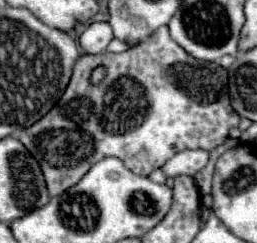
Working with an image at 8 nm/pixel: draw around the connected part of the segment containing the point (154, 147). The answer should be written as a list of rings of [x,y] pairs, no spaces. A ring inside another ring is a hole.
[[[161,26],[147,40],[121,54],[81,54],[73,66],[69,86],[57,106],[53,106],[53,110],[49,110],[49,114],[45,114],[39,122],[25,128],[19,140],[39,162],[49,194],[59,196],[75,186],[89,172],[91,164],[107,156],[119,158],[129,170],[139,176],[149,176],[153,170],[161,168],[175,152],[193,148],[213,150],[225,142],[229,128],[237,124],[239,114],[231,108],[227,96],[227,70],[215,62],[203,62],[189,56],[177,42],[171,40],[167,26]],[[97,64],[103,64],[107,68],[107,74],[99,86],[91,86],[89,74]]]

